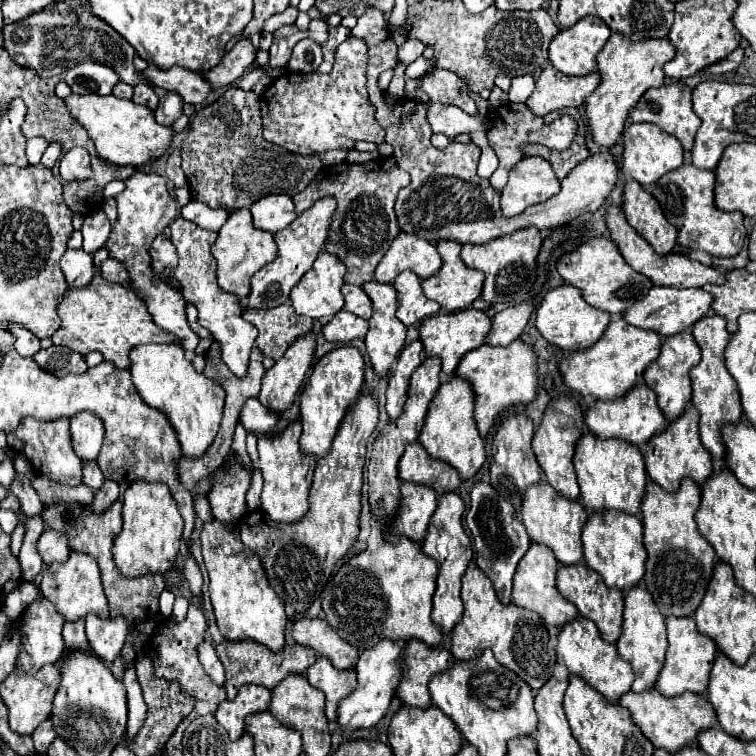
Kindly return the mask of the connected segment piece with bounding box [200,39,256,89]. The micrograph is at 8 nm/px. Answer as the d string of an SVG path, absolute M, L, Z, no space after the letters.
M240 39L230 51L224 53L222 61L214 69L210 69L208 73L202 71L200 75L210 83L212 89L220 89L238 81L244 69L250 67L254 59L256 59L256 47L248 39Z

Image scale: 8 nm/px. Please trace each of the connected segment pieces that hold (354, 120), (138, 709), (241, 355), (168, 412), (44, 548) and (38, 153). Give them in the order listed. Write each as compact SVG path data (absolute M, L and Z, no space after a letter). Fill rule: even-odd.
M348 37L338 51L330 73L282 73L264 91L262 107L262 135L268 143L280 145L296 155L320 155L330 149L352 149L358 141L382 143L384 129L374 119L374 105L366 93L364 61L366 45Z
M132 661L128 665L128 669L124 671L124 677L122 677L122 683L124 683L126 693L128 693L128 729L126 729L126 733L130 737L134 737L138 733L138 729L146 717L146 703L142 699L142 689L140 689L138 679L136 679L134 663L136 661Z
M174 219L170 223L170 241L176 247L178 253L178 265L168 267L166 275L178 281L182 295L186 301L194 303L198 309L198 323L210 331L214 341L220 345L222 361L228 365L228 369L236 377L244 377L248 369L248 357L252 351L252 345L258 337L258 329L254 325L248 325L248 321L242 319L242 305L240 299L232 293L226 293L216 283L216 261L210 253L212 241L216 241L216 233L200 229L196 223L186 219Z
M138 345L130 353L132 357L132 381L144 403L162 411L176 431L182 447L182 455L198 459L212 445L224 409L224 389L216 381L196 373L192 363L186 359L184 349L178 345Z
M52 529L44 531L36 543L36 551L40 553L42 561L48 563L64 563L68 559L68 541L64 541L64 533L56 533Z
M32 137L32 139L28 139L28 145L26 145L28 163L30 163L30 165L40 163L40 157L42 157L42 153L44 153L46 147L48 147L48 141L42 139L42 137Z

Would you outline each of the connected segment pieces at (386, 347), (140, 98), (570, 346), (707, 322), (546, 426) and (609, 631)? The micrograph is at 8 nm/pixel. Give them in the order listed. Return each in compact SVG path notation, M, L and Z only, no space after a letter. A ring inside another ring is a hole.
M368 281L362 285L364 293L372 299L372 317L368 319L370 323L370 329L364 337L364 343L366 343L366 351L368 351L368 357L372 361L372 367L374 367L374 373L378 377L386 375L388 369L396 363L402 347L404 347L404 339L406 339L406 325L402 325L396 317L396 289L392 283L378 283L378 281Z
M140 83L140 85L134 87L134 97L132 97L132 101L138 103L138 105L148 107L148 109L152 109L152 111L156 111L156 107L158 107L158 97L156 97L154 89L152 89L150 85L146 85L146 83Z
M564 283L556 289L550 289L542 301L536 305L536 329L542 333L542 337L554 345L558 345L564 351L578 351L588 349L588 345L594 345L604 329L610 323L610 315L602 309L596 309L588 305L580 297L580 289Z
M706 315L692 325L692 335L702 351L700 363L690 369L694 407L700 413L700 441L718 461L724 463L724 445L720 441L720 427L724 423L738 423L742 417L738 385L724 365L724 349L726 341L730 339L730 333L726 331L726 319L722 315Z
M562 395L558 399L554 399L546 411L544 411L544 419L542 423L538 425L536 433L534 433L534 439L532 439L532 451L542 467L542 473L546 477L546 481L566 499L572 499L576 501L578 495L580 495L580 489L578 489L578 483L576 483L576 475L574 475L574 469L572 469L572 449L576 445L576 441L580 439L580 433L582 433L582 411L578 407L578 403L568 397L568 395Z
M574 563L574 565L562 565L558 567L556 573L556 589L560 595L564 595L570 603L576 605L578 613L590 621L596 623L600 637L608 643L614 643L616 637L620 637L620 613L624 611L624 597L620 589L606 587L602 577L596 575L596 571L588 569L584 563Z

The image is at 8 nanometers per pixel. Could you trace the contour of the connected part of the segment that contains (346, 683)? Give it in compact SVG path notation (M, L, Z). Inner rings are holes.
M318 657L316 663L306 671L306 677L312 687L320 689L326 695L326 717L334 729L336 705L340 697L346 697L356 687L356 671L332 669L332 663L326 657Z

